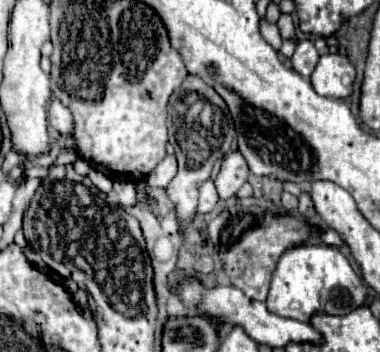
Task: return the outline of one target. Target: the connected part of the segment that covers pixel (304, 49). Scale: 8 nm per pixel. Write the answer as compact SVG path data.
M298 40L298 44L296 44L296 52L294 52L294 56L292 56L292 66L294 66L294 70L300 74L300 76L304 76L304 78L308 78L310 74L312 74L312 70L314 70L314 66L316 66L316 62L318 62L318 50L316 50L316 46L312 44L312 40Z

